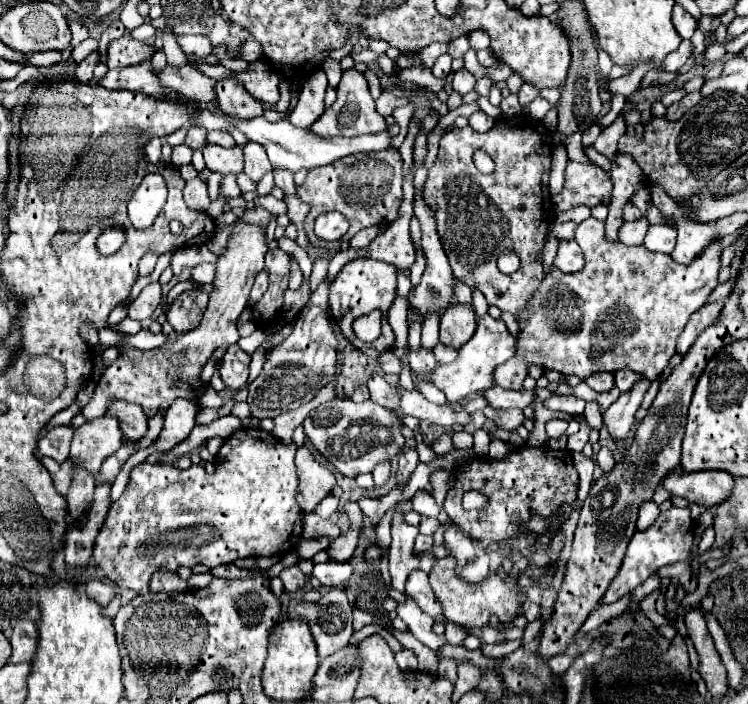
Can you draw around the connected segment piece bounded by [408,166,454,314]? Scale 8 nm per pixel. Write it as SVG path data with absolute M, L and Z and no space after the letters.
M420 166L416 168L414 172L414 216L418 218L420 222L420 228L422 228L422 248L424 248L424 256L426 256L426 272L422 276L422 282L418 288L410 290L410 296L408 296L408 302L412 302L422 314L426 314L428 310L444 310L444 306L448 306L448 302L452 302L452 286L454 286L454 274L452 274L452 268L448 264L448 258L444 254L444 248L442 248L442 242L440 242L440 236L436 232L436 216L434 212L426 206L424 202L424 182L426 182L426 174L428 174L428 168L426 166Z

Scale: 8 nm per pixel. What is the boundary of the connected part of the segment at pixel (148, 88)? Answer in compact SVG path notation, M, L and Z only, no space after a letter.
M143 62L136 66L109 69L108 74L100 80L100 86L108 90L132 90L156 98L166 98L164 88L150 68L150 62Z

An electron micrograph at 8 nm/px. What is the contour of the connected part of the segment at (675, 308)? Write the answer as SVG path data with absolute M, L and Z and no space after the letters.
M584 220L576 228L576 242L582 246L586 256L586 266L576 274L564 274L552 268L544 274L544 282L538 286L538 294L526 302L524 310L516 316L520 332L516 356L496 368L496 384L506 390L520 390L524 378L528 376L528 364L556 370L560 374L572 374L578 378L588 378L594 372L614 372L618 368L630 368L656 380L674 356L676 338L688 322L690 308L700 308L706 304L710 292L718 284L720 270L720 242L712 242L708 250L690 266L682 266L672 260L670 254L648 252L644 246L624 246L612 242L604 234L604 226L598 220Z

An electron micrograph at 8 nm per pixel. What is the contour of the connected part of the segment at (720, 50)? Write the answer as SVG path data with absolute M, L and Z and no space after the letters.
M712 44L712 46L708 46L706 52L704 52L704 64L714 62L714 60L720 60L724 54L726 54L724 44Z

